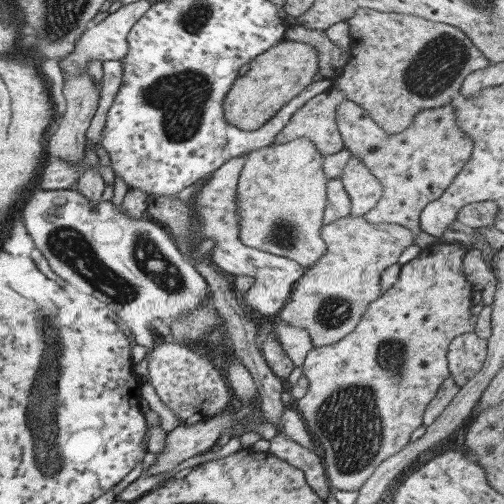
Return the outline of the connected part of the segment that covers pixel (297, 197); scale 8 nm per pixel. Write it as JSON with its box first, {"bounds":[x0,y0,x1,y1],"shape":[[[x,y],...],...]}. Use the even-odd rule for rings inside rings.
{"bounds":[236,137,329,269],"shape":[[[306,137],[296,138],[286,144],[268,145],[246,155],[238,181],[236,206],[239,212],[239,237],[249,247],[295,260],[306,269],[314,266],[326,252],[321,237],[323,212],[327,204],[329,178],[323,171],[324,156]]]}

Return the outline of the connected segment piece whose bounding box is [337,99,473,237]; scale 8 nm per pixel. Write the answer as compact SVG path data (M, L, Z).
M350 99L337 108L337 127L344 148L369 168L382 184L384 192L373 210L363 217L368 223L404 225L417 234L422 232L419 218L422 210L443 194L454 177L462 170L473 151L473 140L461 131L451 105L423 108L402 132L390 134Z

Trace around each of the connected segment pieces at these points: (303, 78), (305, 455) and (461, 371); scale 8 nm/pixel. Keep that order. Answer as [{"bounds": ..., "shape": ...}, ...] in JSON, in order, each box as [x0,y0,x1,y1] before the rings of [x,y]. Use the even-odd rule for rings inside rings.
[{"bounds":[222,38,318,131],"shape":[[[284,38],[249,65],[250,71],[232,83],[222,103],[224,118],[243,131],[262,128],[291,98],[304,90],[318,73],[318,56],[313,46]]]},{"bounds":[269,434,328,500],"shape":[[[279,434],[270,440],[269,452],[289,462],[290,466],[302,470],[306,483],[318,493],[318,496],[324,500],[328,498],[325,466],[319,451],[308,450],[303,445]]]},{"bounds":[447,332,487,388],"shape":[[[467,332],[454,337],[447,352],[449,371],[456,384],[462,388],[484,366],[487,359],[487,339],[480,338],[475,332]]]}]

